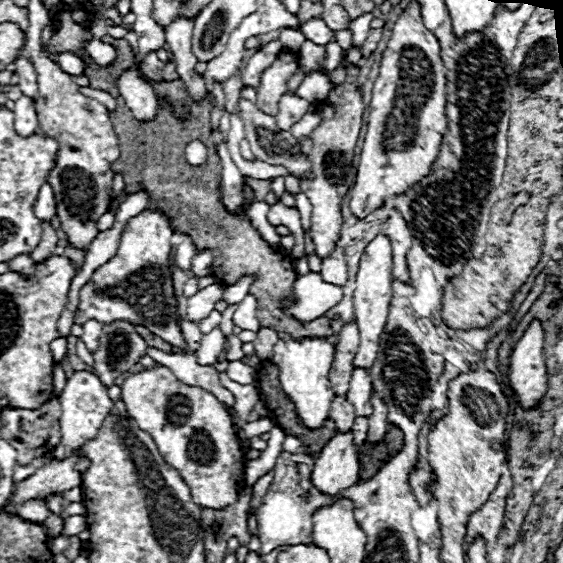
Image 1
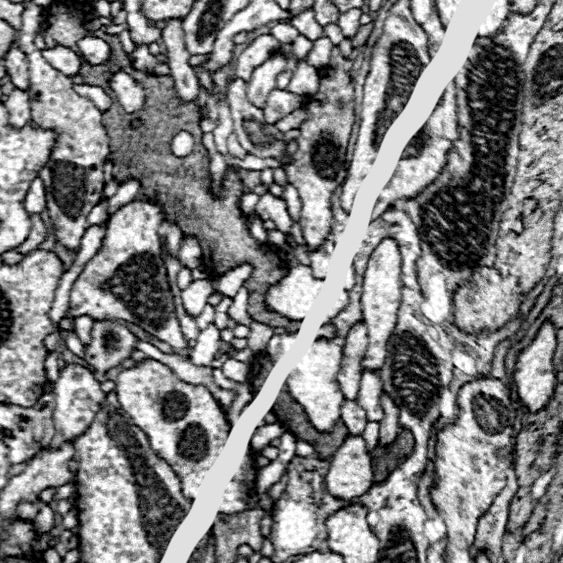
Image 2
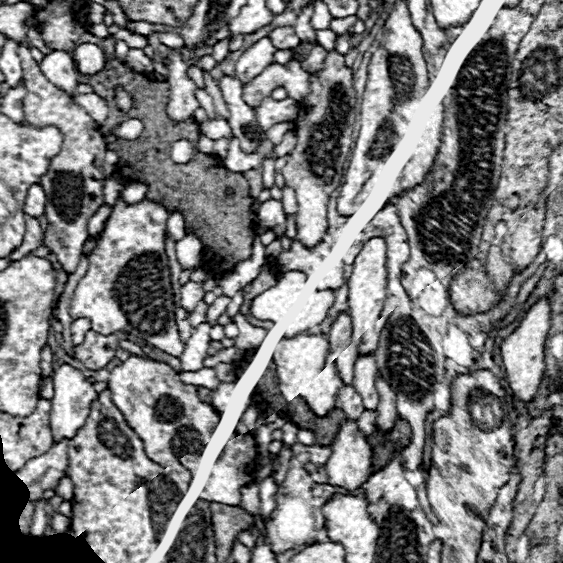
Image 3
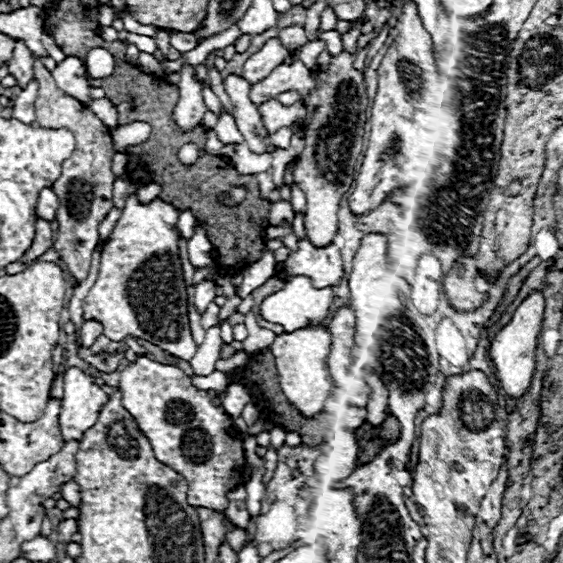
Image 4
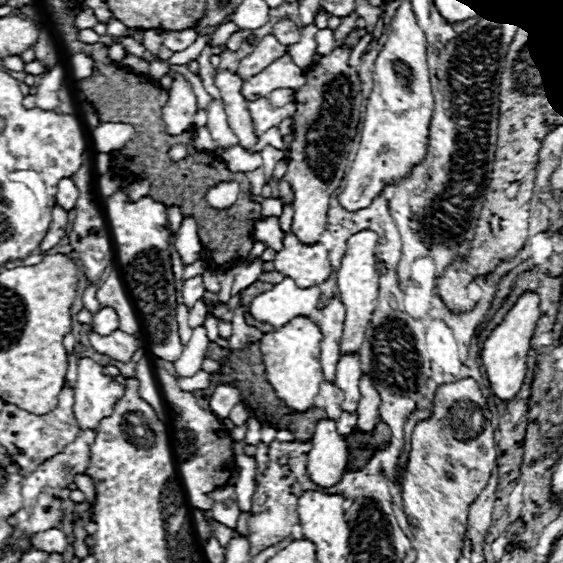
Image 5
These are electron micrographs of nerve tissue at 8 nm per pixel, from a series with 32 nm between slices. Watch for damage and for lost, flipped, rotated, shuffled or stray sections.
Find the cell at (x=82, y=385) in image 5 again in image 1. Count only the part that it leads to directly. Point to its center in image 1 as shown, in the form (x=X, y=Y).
(x=84, y=400)

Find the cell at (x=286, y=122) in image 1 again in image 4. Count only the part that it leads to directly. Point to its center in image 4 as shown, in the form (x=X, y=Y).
(x=275, y=117)

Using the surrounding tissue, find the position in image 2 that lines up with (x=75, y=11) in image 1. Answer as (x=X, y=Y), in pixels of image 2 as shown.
(x=69, y=7)

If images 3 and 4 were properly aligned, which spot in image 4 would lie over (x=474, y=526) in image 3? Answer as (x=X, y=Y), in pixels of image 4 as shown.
(x=463, y=522)

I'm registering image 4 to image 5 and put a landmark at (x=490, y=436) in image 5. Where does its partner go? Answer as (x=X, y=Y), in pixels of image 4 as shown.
(x=498, y=430)

